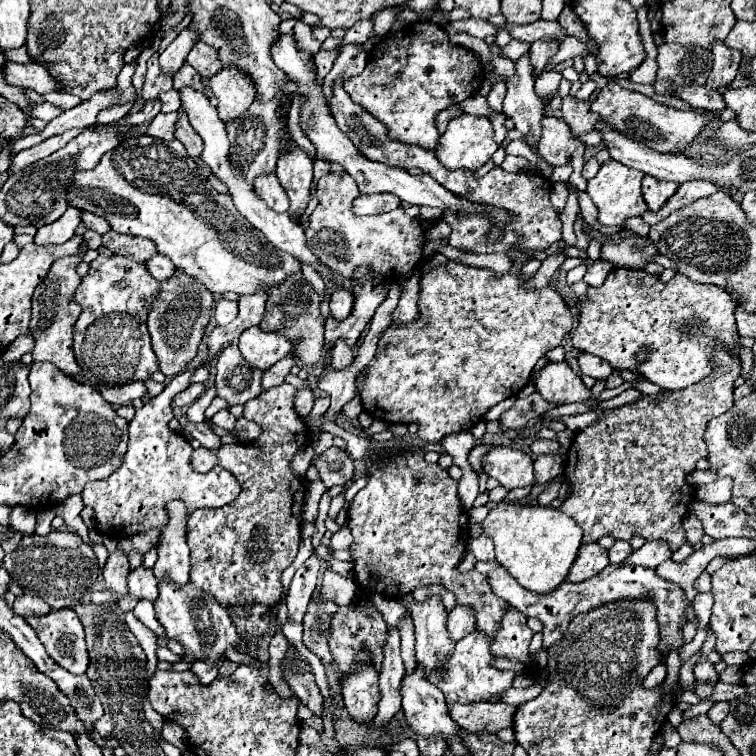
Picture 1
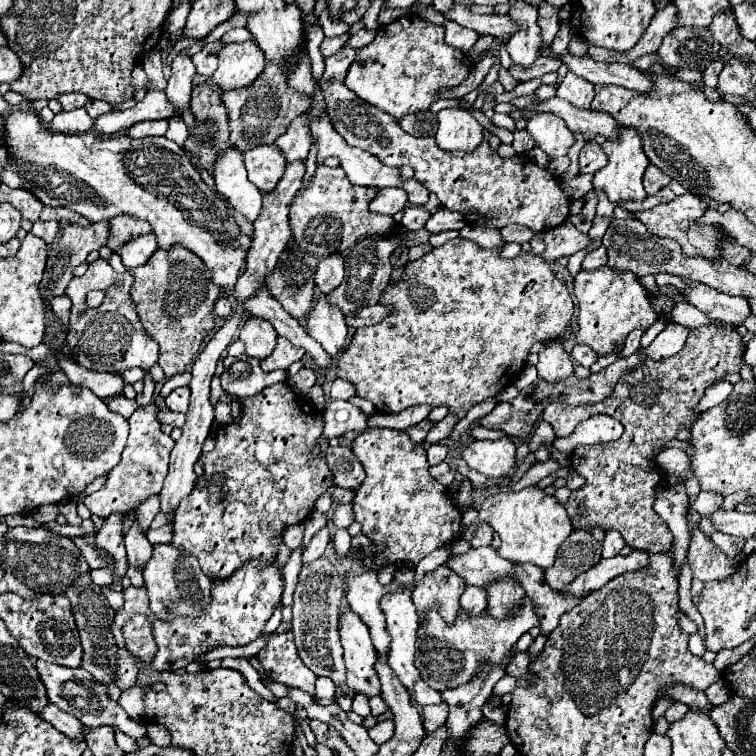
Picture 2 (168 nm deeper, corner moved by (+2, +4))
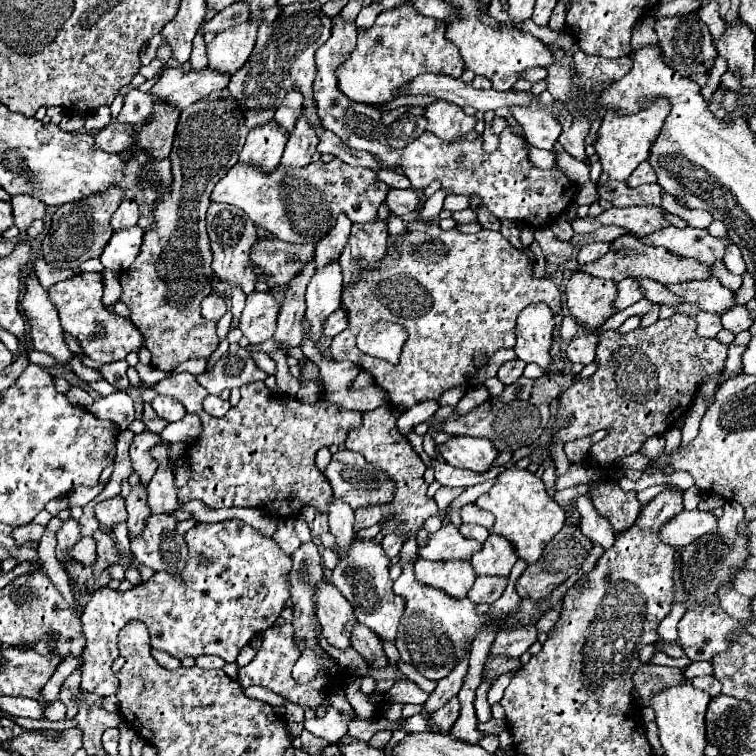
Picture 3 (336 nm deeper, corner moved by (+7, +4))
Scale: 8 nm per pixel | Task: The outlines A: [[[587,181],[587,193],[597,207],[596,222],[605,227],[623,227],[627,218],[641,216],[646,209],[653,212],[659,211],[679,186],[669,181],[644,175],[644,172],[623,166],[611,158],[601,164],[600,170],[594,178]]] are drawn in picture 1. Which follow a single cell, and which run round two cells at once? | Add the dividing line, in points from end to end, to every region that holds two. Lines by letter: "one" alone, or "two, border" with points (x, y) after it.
A: two, border (645, 175), (641, 180), (640, 189), (643, 200), (648, 208)

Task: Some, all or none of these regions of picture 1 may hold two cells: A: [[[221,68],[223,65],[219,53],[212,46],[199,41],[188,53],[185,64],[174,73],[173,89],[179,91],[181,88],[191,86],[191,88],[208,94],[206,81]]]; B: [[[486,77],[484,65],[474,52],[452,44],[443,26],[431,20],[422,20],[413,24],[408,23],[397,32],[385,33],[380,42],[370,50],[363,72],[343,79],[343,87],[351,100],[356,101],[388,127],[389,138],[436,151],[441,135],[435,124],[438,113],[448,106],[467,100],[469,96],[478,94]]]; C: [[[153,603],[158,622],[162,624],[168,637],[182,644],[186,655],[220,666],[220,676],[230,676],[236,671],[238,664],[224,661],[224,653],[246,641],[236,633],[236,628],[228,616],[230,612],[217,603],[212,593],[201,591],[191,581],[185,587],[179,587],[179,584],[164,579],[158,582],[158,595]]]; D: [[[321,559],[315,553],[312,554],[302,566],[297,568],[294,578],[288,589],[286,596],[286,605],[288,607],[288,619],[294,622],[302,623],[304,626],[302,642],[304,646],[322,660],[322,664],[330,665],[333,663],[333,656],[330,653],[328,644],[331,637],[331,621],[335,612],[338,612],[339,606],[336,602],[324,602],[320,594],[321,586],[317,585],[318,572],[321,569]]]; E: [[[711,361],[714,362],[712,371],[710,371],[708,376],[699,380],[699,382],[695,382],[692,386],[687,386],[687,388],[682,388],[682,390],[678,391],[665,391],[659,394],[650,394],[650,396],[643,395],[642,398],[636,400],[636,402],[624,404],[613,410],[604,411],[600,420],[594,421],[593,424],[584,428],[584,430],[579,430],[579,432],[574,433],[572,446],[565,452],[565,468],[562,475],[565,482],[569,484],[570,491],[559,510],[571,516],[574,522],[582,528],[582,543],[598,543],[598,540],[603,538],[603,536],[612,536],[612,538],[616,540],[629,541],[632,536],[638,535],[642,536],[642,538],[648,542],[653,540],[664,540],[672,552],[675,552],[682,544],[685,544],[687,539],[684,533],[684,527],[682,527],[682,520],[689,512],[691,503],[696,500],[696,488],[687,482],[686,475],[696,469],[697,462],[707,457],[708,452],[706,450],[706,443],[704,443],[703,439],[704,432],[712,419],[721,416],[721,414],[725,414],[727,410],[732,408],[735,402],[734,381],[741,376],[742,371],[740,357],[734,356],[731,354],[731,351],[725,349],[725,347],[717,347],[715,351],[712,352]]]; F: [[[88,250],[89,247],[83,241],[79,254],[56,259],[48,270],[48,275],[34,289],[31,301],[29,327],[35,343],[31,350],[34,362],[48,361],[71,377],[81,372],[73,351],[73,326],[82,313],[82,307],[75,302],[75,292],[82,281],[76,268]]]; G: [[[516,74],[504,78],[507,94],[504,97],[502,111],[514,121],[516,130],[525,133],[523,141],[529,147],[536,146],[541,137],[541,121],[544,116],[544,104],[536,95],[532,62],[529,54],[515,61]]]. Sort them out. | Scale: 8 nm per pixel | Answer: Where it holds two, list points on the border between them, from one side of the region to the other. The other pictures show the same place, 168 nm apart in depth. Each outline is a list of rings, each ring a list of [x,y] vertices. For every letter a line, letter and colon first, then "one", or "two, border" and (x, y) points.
A: two, border (185, 64), (188, 63), (205, 82)
B: one
C: one
D: two, border (316, 584), (307, 603), (302, 622)
E: one
F: one
G: one

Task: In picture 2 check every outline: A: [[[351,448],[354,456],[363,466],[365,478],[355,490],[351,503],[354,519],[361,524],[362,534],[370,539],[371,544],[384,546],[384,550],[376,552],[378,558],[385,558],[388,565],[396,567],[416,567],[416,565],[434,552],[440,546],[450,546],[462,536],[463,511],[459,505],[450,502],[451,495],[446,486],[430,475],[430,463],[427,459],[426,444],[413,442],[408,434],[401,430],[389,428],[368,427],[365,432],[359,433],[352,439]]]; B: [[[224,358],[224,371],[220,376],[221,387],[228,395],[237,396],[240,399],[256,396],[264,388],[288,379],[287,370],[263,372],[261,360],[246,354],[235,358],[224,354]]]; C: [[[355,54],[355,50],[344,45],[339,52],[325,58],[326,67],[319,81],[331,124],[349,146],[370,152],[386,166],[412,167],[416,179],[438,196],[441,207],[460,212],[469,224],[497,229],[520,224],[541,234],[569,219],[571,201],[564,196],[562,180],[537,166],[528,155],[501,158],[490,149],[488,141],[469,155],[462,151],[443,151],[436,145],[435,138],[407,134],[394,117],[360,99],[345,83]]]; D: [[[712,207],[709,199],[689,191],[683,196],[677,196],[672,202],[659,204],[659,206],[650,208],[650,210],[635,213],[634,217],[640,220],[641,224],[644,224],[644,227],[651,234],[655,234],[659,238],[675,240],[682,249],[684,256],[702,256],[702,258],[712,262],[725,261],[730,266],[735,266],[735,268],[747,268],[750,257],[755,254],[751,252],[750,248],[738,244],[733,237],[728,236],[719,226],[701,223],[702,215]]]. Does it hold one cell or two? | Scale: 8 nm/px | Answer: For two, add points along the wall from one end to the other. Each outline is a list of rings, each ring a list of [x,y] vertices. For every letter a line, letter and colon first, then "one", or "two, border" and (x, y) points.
A: one
B: one
C: one
D: one

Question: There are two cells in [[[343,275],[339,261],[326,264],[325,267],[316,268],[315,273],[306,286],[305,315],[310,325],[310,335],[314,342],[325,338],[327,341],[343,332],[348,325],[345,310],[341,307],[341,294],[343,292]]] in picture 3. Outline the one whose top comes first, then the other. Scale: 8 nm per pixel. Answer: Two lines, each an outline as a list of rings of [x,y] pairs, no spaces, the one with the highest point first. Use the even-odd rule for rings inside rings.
[[[339,261],[316,268],[306,286],[305,315],[314,342],[322,339],[322,325],[332,312],[341,307],[343,275]]]
[[[338,308],[325,319],[325,325],[322,325],[322,337],[327,341],[335,338],[338,334],[347,328],[348,319],[345,310]]]

